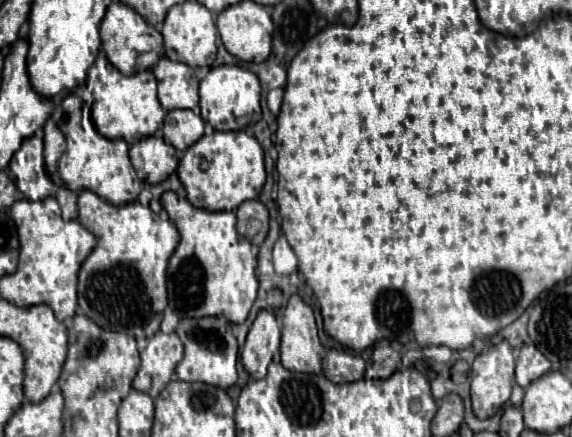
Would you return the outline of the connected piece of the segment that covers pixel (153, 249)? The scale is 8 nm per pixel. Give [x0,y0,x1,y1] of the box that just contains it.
[77,191,179,337]

